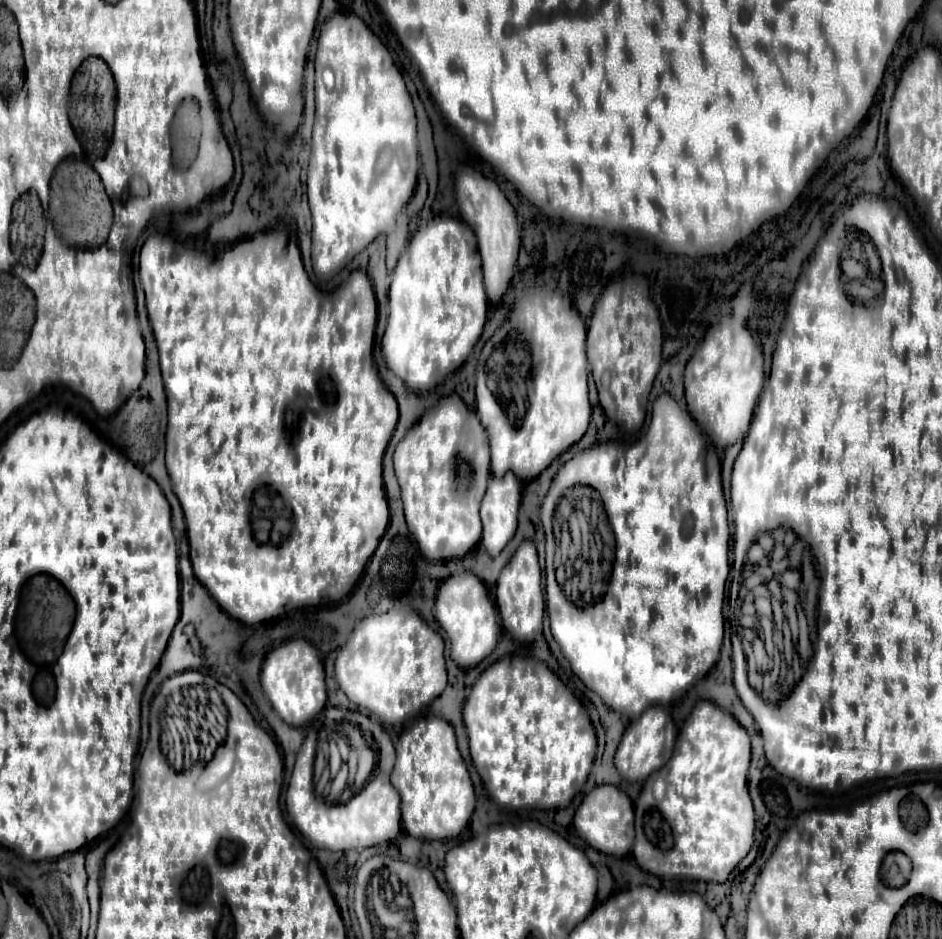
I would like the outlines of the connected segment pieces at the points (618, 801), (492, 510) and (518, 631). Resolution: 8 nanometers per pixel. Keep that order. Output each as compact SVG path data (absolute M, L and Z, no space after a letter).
M596 786L576 810L574 816L576 832L598 852L610 856L626 856L634 844L634 808L632 800L616 786Z
M508 472L504 478L490 478L480 508L484 524L480 546L490 554L490 558L496 558L516 532L520 488L522 482L512 472Z
M522 542L514 552L512 560L502 570L496 584L496 606L502 618L504 630L516 642L534 642L542 630L544 618L544 596L542 596L542 580L540 580L540 564L538 554L532 542Z

